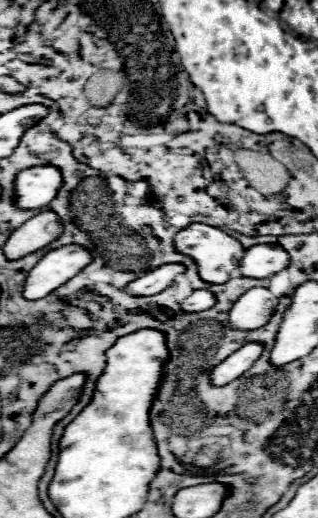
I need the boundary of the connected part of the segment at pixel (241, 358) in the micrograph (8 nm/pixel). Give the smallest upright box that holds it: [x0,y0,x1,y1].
[211,341,265,387]

